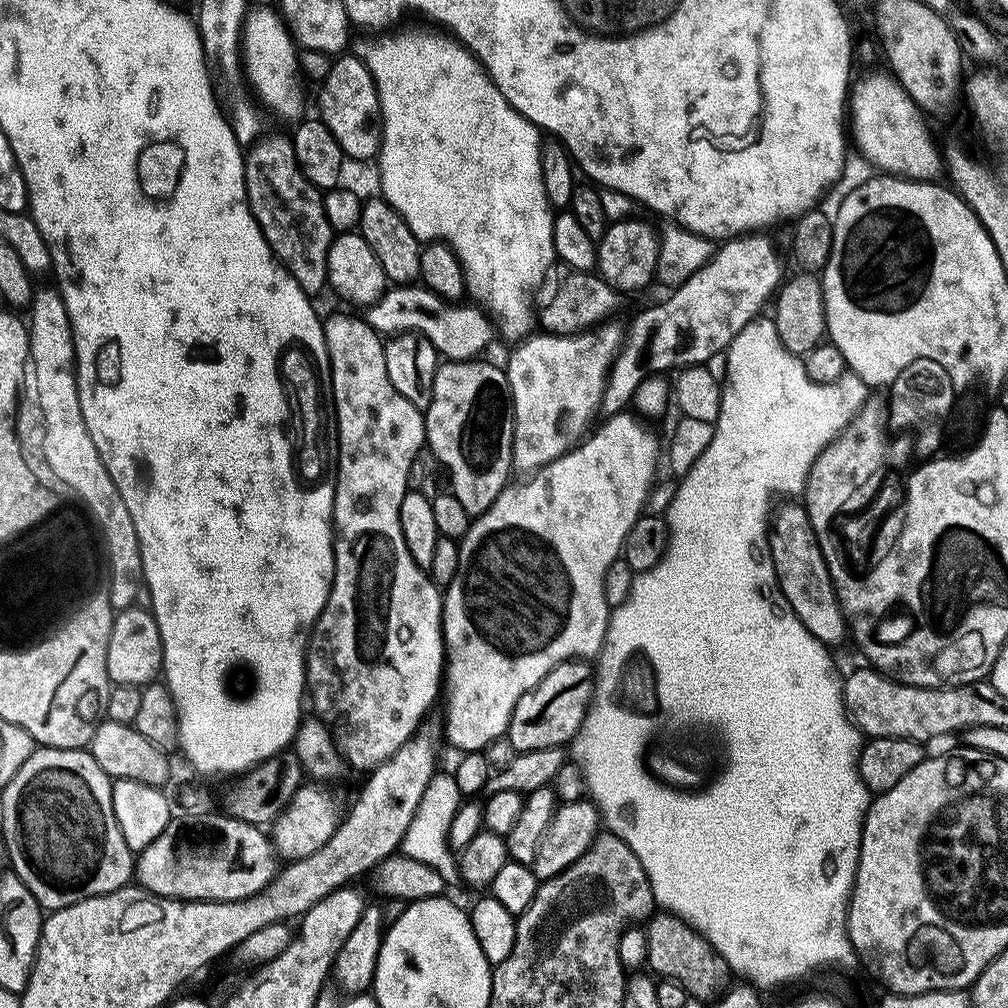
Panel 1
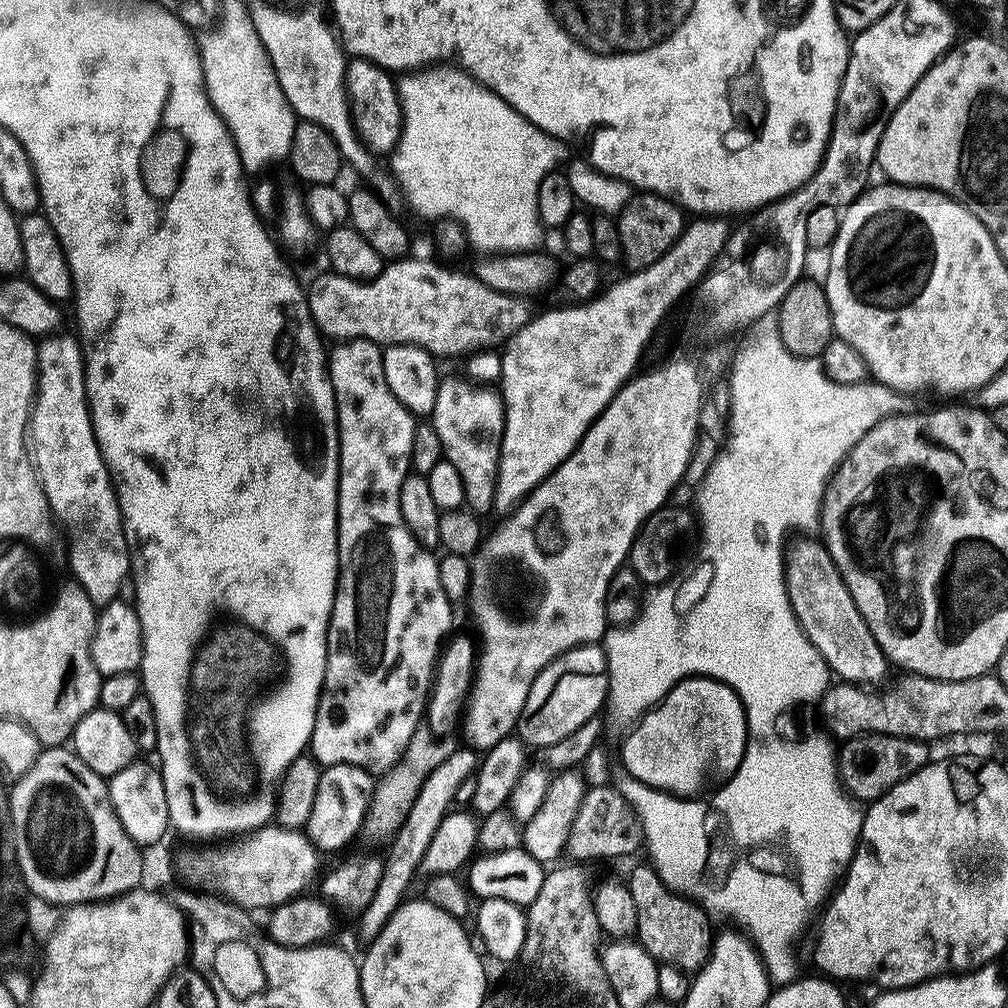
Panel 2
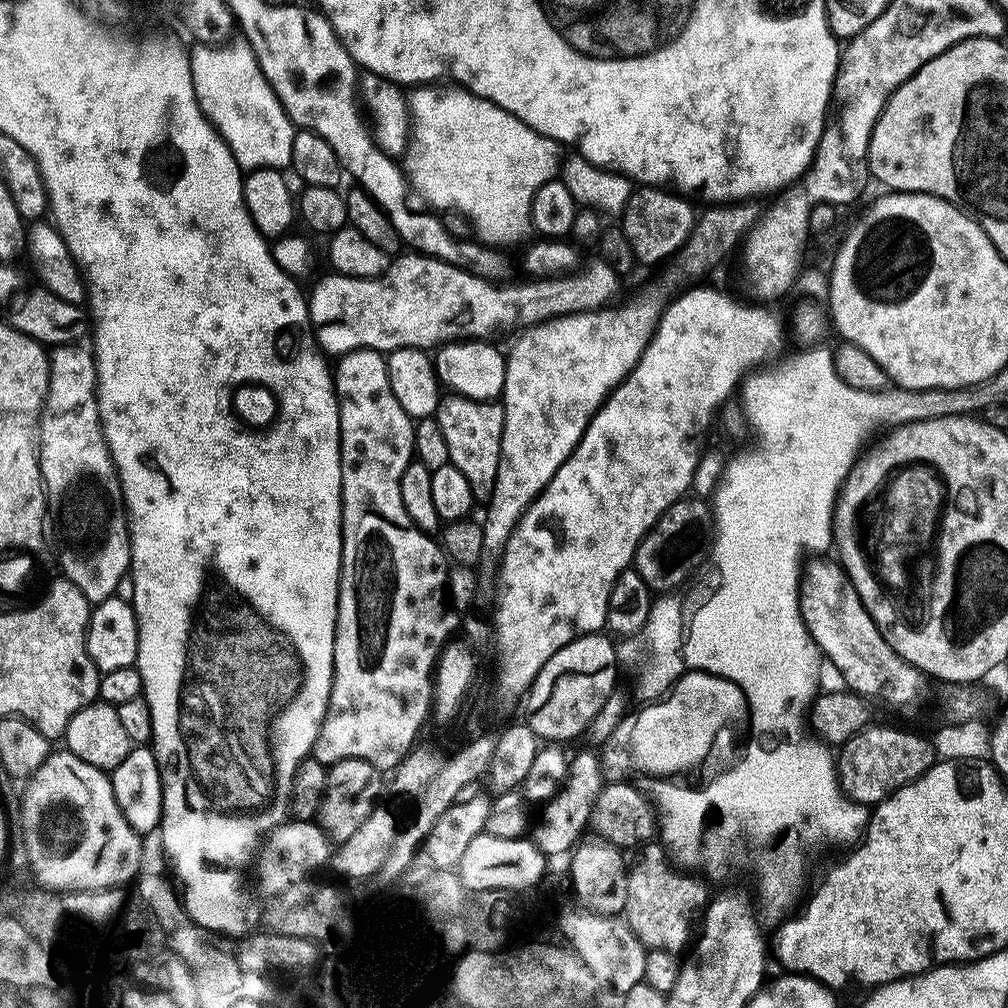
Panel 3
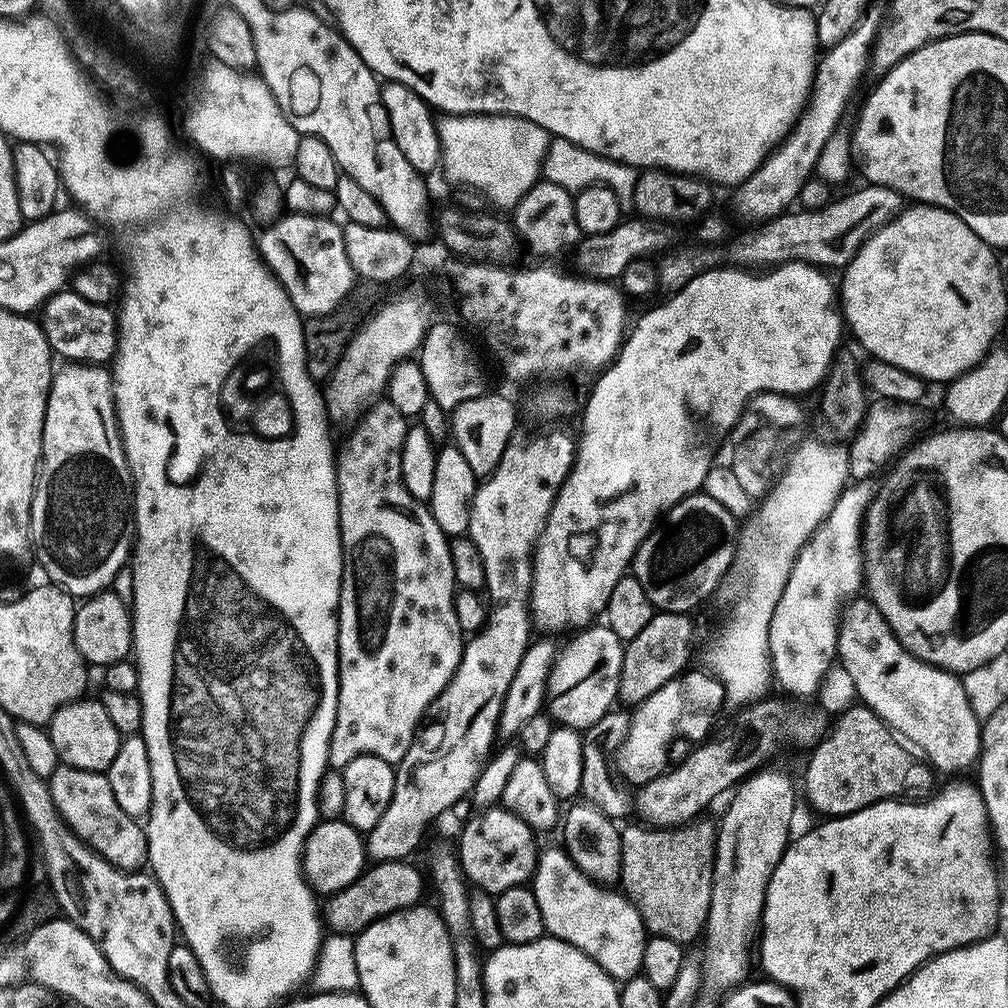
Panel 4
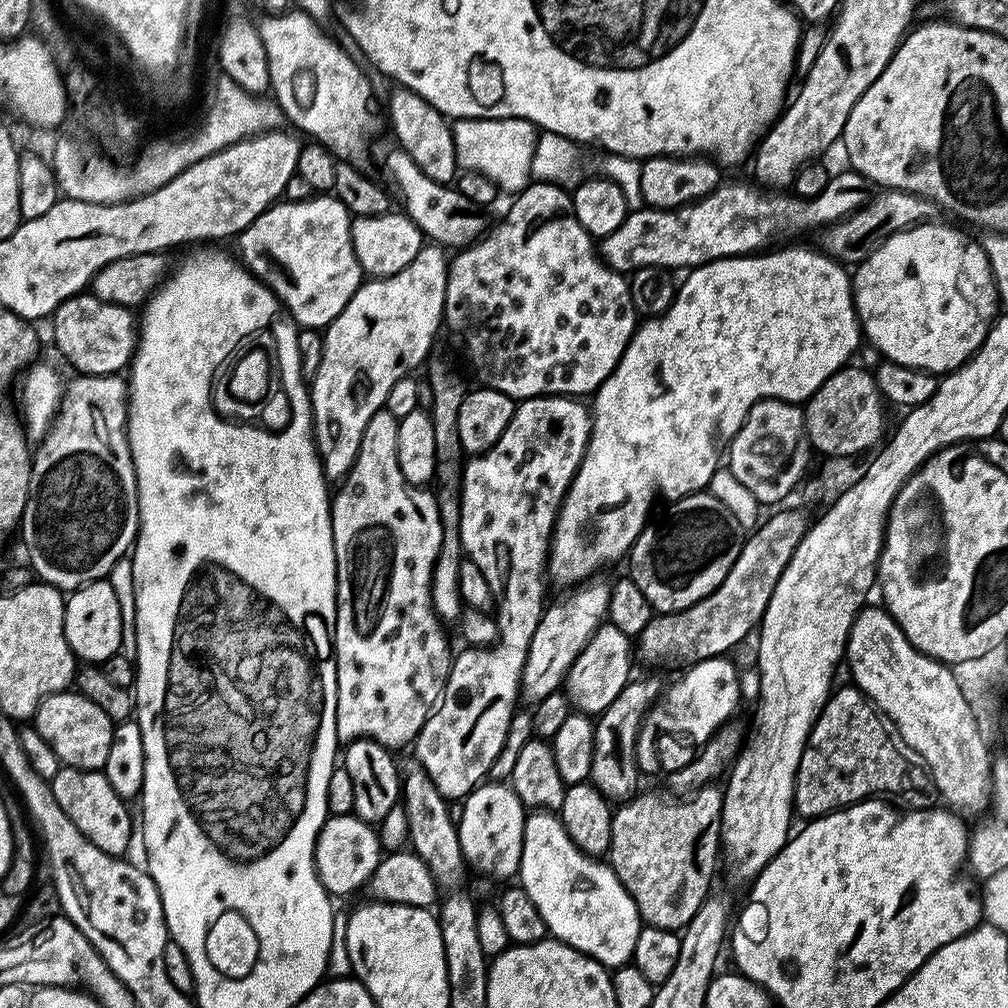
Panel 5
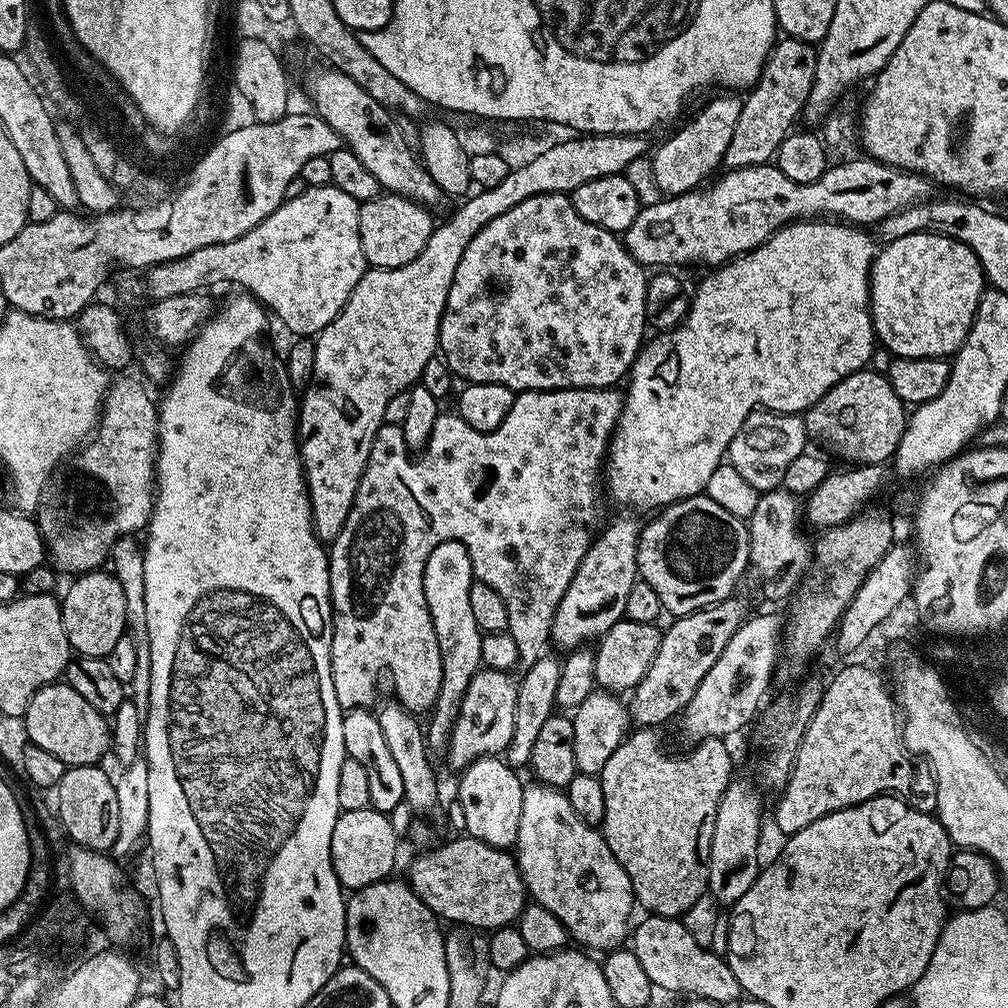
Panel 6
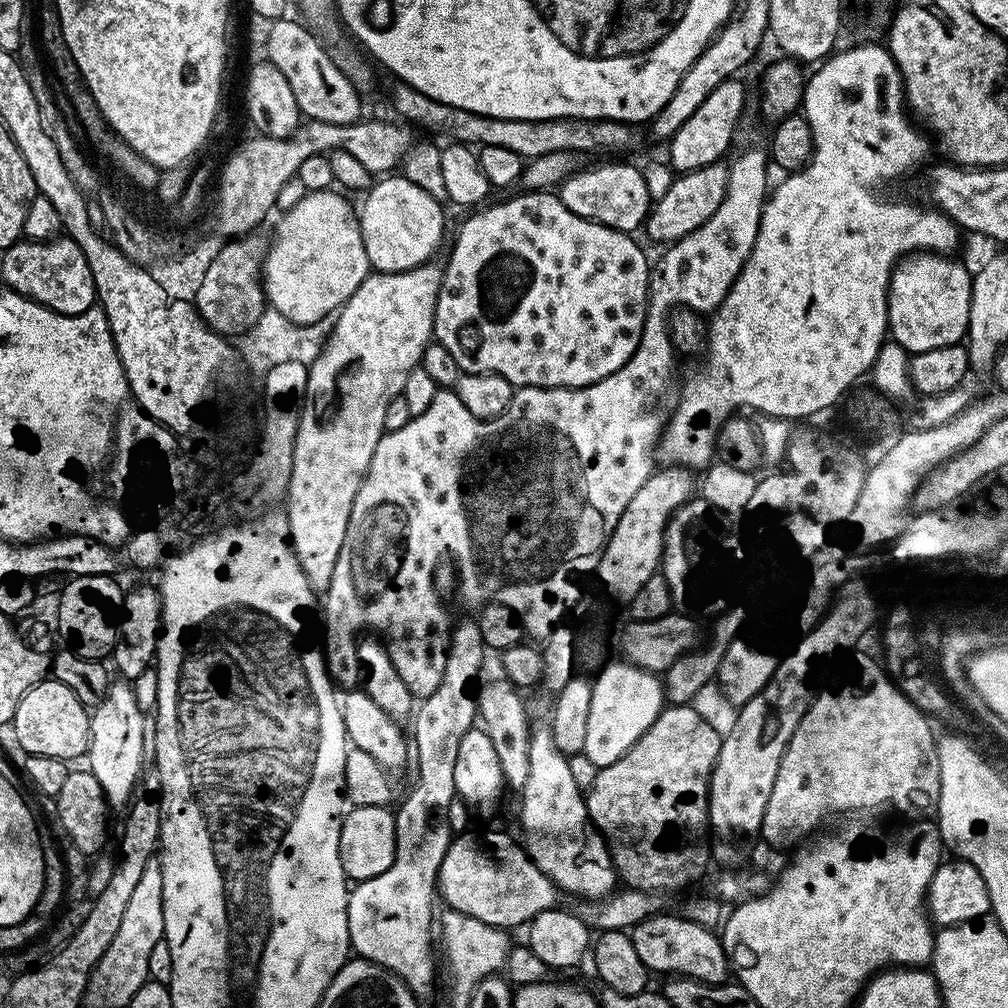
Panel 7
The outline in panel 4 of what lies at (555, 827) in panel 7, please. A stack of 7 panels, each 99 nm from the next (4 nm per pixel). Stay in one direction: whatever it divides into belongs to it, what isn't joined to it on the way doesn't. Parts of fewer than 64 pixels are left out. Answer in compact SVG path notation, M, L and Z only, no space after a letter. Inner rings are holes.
M563 847L548 848L539 853L535 873L530 881L530 889L536 895L538 908L542 914L544 931L547 935L555 936L557 940L564 940L582 950L606 974L610 974L617 982L627 982L637 979L644 967L644 946L646 943L646 929L642 918L631 900L619 891L610 892L607 887L601 886L589 879L580 869L576 868Z

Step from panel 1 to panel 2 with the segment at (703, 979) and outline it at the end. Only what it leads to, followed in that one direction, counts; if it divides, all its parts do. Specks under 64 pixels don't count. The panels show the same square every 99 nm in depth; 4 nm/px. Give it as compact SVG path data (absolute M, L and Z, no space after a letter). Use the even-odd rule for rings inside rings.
M644 864L638 865L632 878L626 882L637 907L635 939L661 965L669 964L685 974L695 974L704 967L712 953L713 921L697 903L665 886L655 868Z

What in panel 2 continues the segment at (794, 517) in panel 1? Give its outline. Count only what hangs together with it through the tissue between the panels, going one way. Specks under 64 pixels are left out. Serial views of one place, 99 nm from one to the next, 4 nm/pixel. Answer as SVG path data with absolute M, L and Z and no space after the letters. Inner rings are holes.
M819 539L816 540L796 540L787 545L786 551L784 553L784 585L786 586L786 590L788 591L788 597L790 598L790 606L794 610L794 614L796 615L796 620L800 624L800 628L805 634L808 636L808 641L815 646L820 652L820 657L828 663L829 669L833 673L836 672L841 681L844 682L853 682L864 684L867 682L872 682L868 680L880 680L884 676L884 671L890 668L888 663L888 659L884 657L884 651L878 646L878 642L874 642L874 634L870 634L870 626L866 626L866 622L862 618L862 614L858 614L858 606L854 606L854 598L850 594L850 590L846 586L846 582L840 576L840 571L838 570L838 566L834 566L834 558L830 558L830 554L826 550L826 546Z

